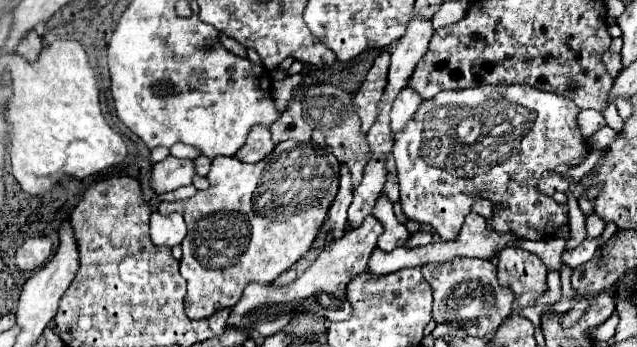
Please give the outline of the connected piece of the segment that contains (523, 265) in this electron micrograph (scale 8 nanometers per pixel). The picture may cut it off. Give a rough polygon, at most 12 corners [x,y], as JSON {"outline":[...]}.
{"outline":[[519,248],[499,252],[501,284],[517,308],[545,294],[547,266]]}

